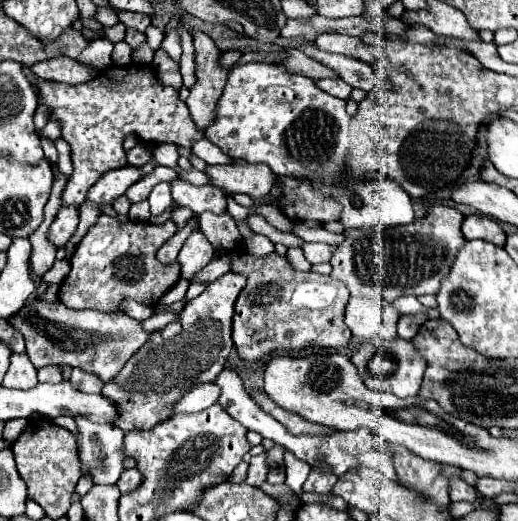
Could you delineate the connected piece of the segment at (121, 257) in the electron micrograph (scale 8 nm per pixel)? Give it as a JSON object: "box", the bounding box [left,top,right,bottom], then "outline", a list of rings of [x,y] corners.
{"box":[58,215,180,313],"outline":[[[100,215],[98,223],[88,229],[86,237],[76,247],[76,251],[74,251],[74,255],[70,259],[72,271],[62,281],[60,291],[58,291],[58,299],[70,309],[94,309],[94,311],[100,311],[100,313],[118,313],[120,311],[120,301],[124,301],[124,299],[132,299],[132,301],[138,301],[138,303],[148,305],[148,307],[158,305],[162,295],[168,289],[172,289],[172,285],[180,279],[180,263],[162,265],[156,259],[156,251],[174,233],[176,233],[176,225],[170,219],[166,223],[162,223],[162,225],[154,225],[154,223],[140,223],[140,221],[120,223],[114,217]]]}

